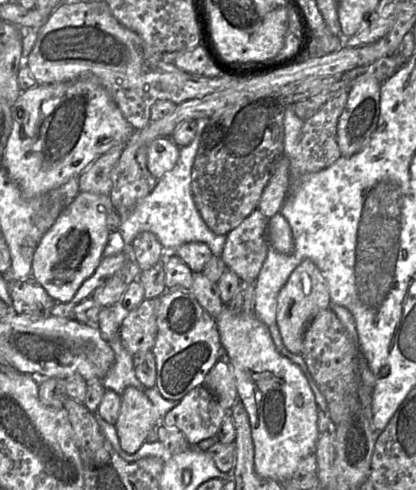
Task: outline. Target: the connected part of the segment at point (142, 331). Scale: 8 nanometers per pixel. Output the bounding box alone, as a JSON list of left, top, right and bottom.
[119,298,158,356]

